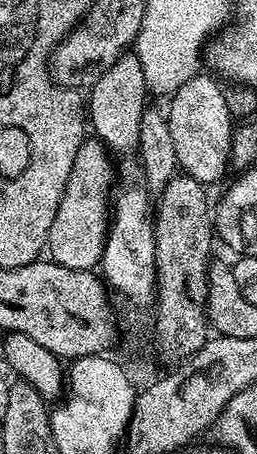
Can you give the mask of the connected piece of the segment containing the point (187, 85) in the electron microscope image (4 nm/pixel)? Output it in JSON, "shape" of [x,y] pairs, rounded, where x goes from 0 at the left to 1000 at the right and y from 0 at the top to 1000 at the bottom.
{"shape":[[[809,161],[751,165],[677,200],[658,220],[661,236],[646,240],[696,370],[790,407],[848,396],[895,363],[911,260],[887,249],[868,189],[840,181]]]}

